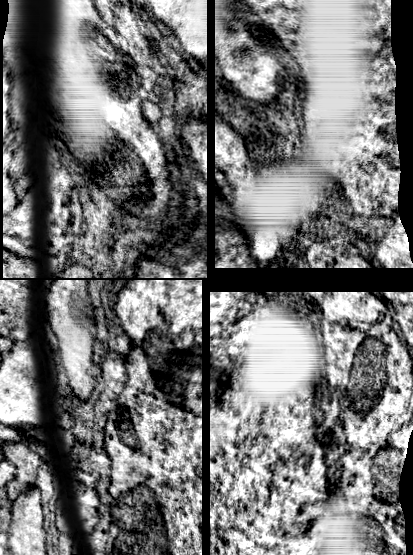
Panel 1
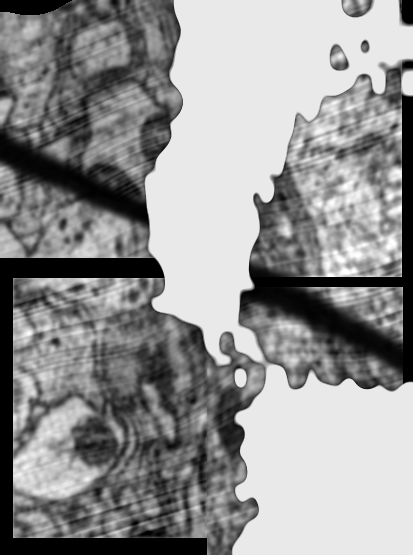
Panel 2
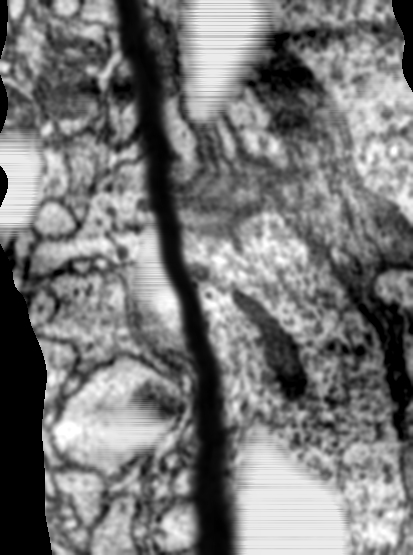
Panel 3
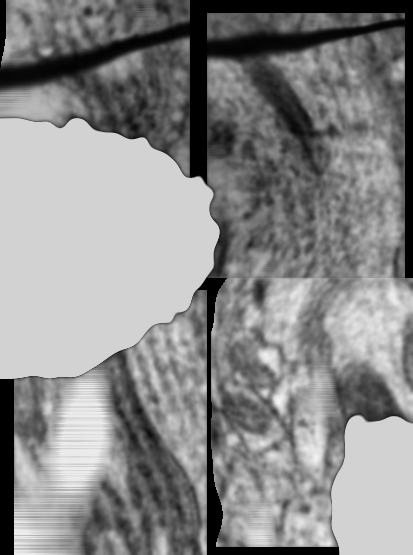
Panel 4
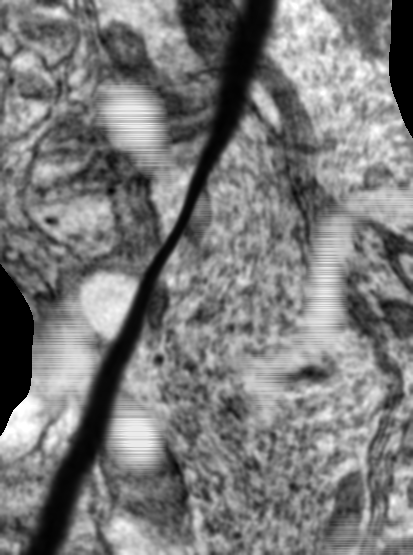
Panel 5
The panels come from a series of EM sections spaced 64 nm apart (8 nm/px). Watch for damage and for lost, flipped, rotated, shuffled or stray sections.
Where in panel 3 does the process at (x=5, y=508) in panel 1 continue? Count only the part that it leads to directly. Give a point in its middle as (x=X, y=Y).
(x=79, y=538)

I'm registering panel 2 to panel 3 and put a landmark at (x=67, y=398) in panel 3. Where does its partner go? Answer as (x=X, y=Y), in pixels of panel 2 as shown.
(x=24, y=434)

